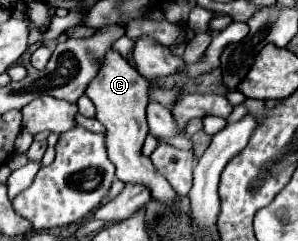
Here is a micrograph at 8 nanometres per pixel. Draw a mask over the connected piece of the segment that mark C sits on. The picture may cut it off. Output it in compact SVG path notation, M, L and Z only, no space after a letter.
M107 51L103 65L97 77L89 83L85 95L95 103L97 119L107 129L107 153L117 169L115 173L117 179L121 179L123 183L143 185L149 189L155 201L159 201L165 207L175 207L179 203L177 191L169 187L169 181L153 167L151 159L141 153L143 141L149 133L147 119L145 119L147 89L149 89L149 81L145 77L141 77L117 51Z

